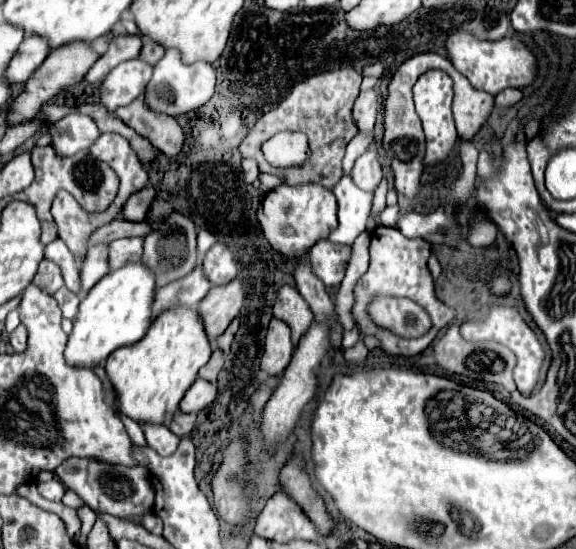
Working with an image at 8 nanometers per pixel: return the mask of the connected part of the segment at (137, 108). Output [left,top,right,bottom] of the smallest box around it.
[115,98,185,158]

